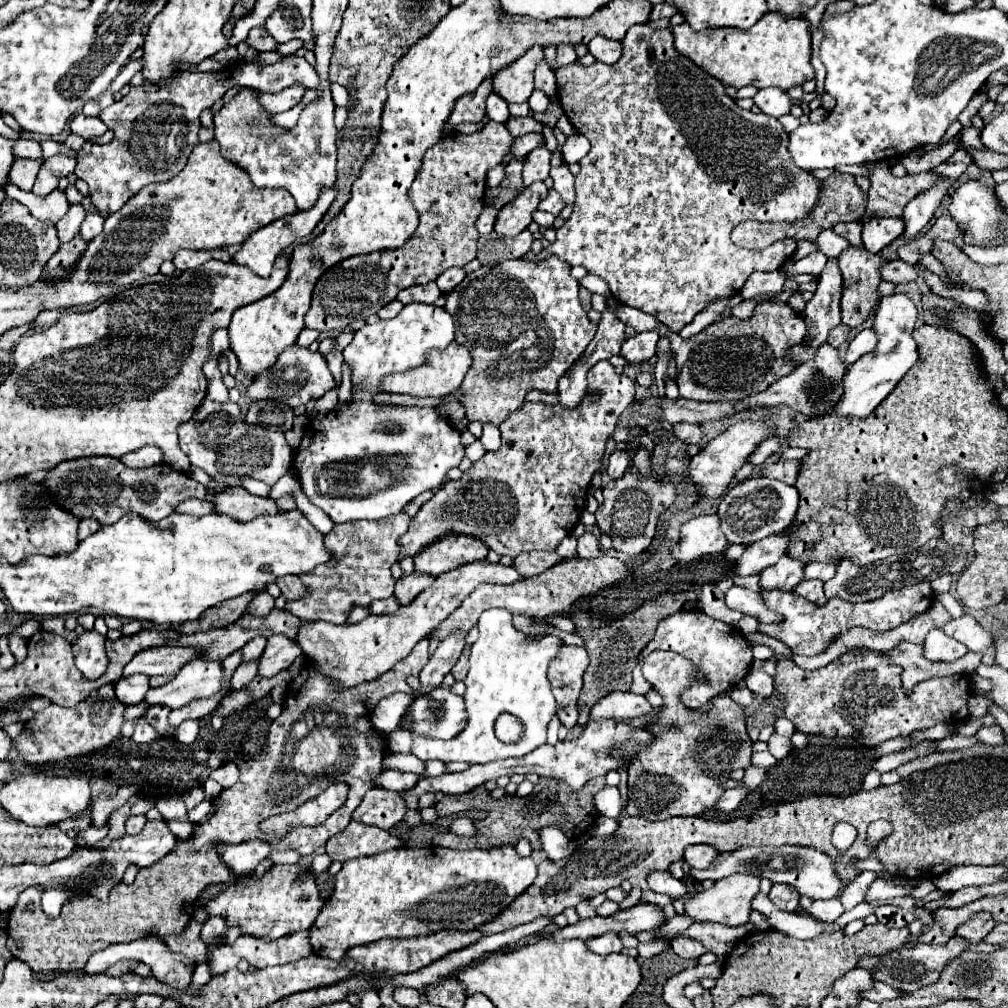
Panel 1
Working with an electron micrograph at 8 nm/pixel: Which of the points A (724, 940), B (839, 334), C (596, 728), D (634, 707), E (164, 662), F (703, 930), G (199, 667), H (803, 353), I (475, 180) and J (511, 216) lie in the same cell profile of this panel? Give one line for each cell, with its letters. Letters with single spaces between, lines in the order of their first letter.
A F
B
C
D
E
G
H
I
J

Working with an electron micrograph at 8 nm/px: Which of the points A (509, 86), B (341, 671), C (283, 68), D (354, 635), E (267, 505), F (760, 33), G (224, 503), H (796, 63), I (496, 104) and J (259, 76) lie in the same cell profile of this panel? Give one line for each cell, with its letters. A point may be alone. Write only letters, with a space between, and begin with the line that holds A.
A
B D
C J
E G
F H
I

